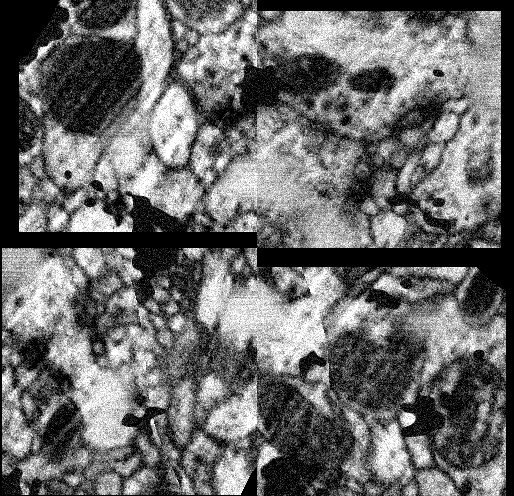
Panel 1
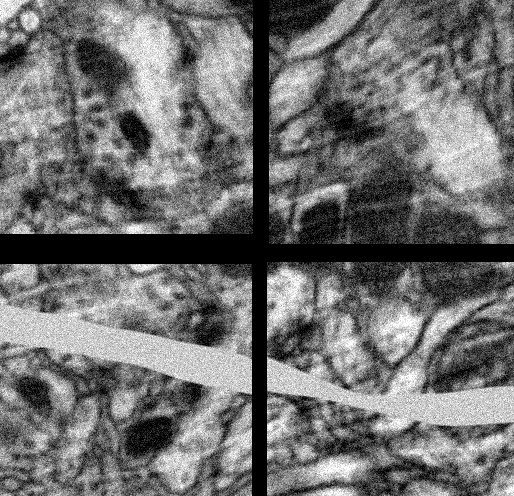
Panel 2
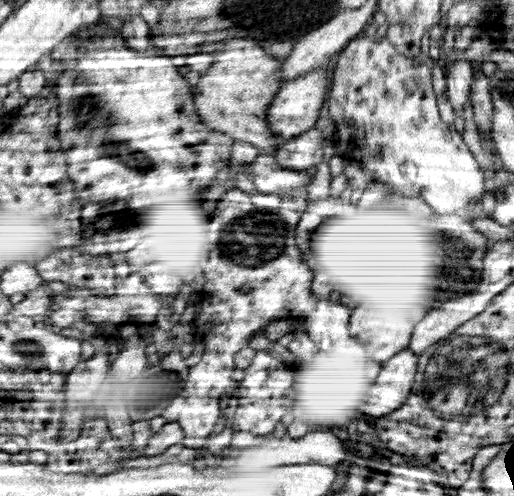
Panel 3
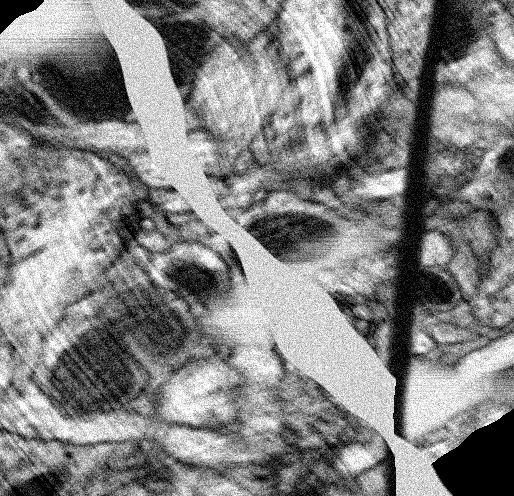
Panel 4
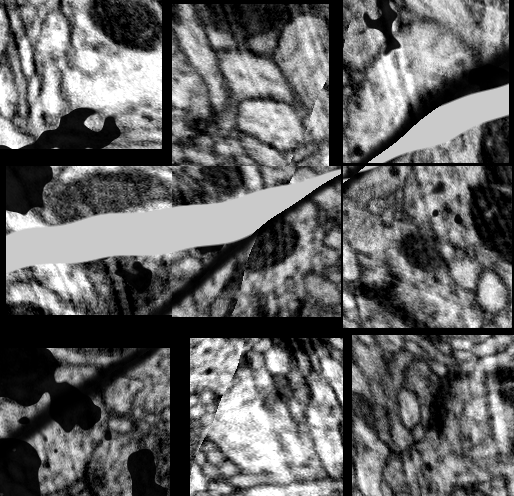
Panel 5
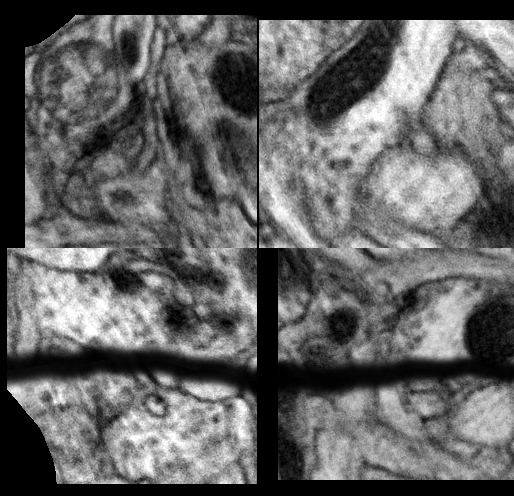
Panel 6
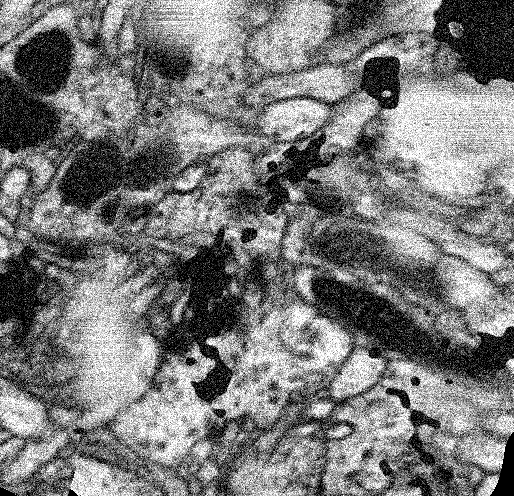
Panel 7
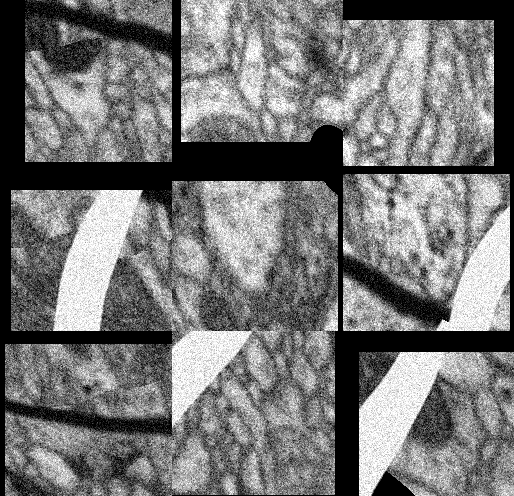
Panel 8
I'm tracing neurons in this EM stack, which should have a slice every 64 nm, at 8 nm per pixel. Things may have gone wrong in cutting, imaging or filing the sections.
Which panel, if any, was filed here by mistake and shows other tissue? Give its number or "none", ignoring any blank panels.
8

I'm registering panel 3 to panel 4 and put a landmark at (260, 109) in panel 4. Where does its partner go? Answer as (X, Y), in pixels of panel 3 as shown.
(214, 111)

